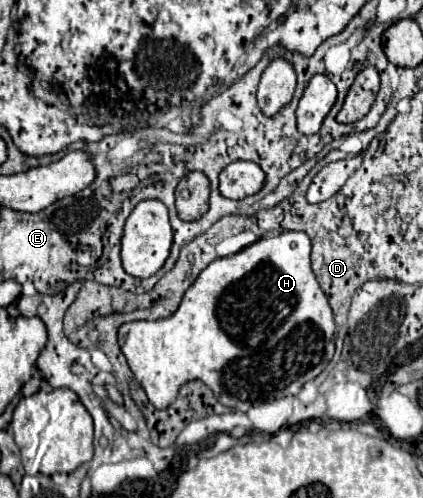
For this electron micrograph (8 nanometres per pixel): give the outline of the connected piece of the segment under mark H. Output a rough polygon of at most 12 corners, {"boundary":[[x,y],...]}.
{"boundary":[[304,232],[198,274],[118,344],[158,410],[246,412],[334,354]]}

